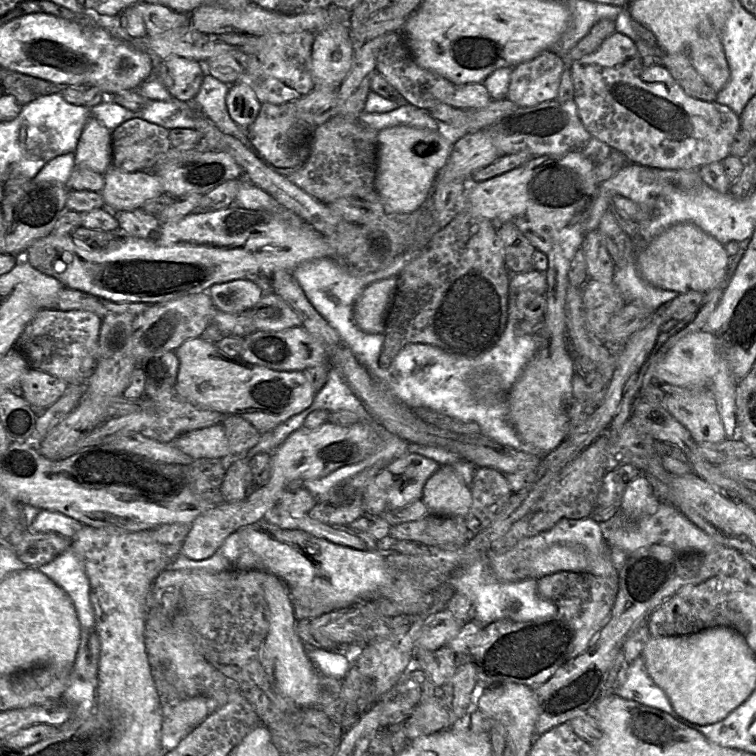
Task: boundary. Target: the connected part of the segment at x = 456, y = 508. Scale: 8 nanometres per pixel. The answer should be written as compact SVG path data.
M449 464L441 465L430 477L422 499L429 512L438 516L466 516L472 502L470 487Z

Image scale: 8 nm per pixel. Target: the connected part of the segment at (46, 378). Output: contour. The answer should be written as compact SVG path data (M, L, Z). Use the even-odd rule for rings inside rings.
M29 368L20 381L21 396L37 411L52 406L68 384L45 371Z

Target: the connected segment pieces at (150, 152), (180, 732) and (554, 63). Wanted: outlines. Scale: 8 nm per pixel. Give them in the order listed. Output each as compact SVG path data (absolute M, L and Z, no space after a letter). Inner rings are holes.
M130 119L112 132L112 163L126 172L149 171L170 149L169 130L159 125Z
M204 697L176 699L165 703L161 709L163 747L175 747L179 740L192 731L212 710L213 702Z
M544 51L513 68L506 99L520 108L556 99L566 64L553 51Z

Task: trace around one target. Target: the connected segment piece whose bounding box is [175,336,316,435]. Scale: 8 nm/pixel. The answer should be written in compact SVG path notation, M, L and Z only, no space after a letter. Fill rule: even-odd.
M200 336L185 341L175 353L179 360L175 389L182 399L202 408L240 415L261 435L307 409L316 395L303 371L278 371L252 364L225 354Z

